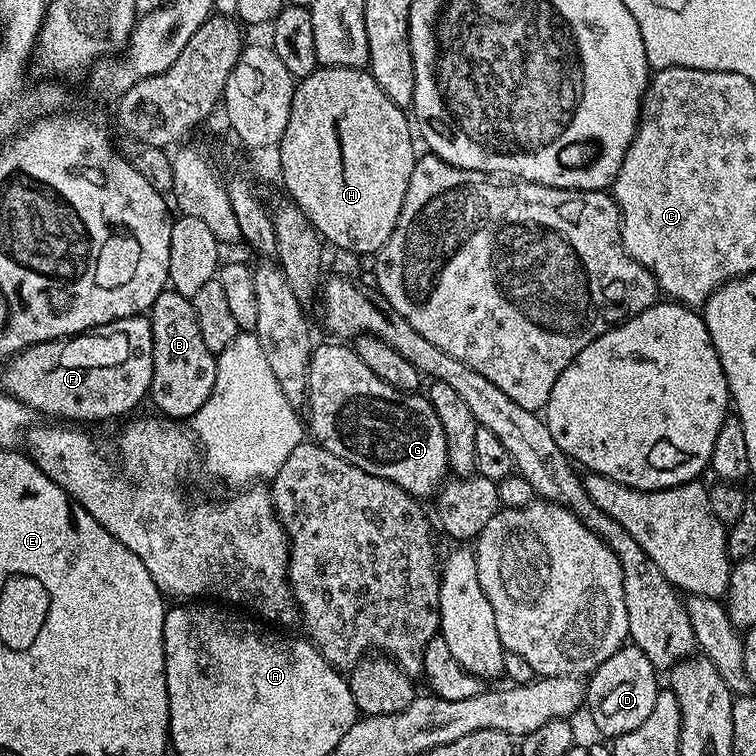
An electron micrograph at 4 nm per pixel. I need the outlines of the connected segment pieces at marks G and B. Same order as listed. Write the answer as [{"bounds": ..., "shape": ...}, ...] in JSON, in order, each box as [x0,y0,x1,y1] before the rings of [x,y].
[{"bounds":[306,342,450,497],"shape":[[[344,342],[332,343],[336,344],[317,343],[312,349],[308,367],[306,428],[311,439],[321,448],[330,450],[330,454],[358,466],[358,470],[366,470],[366,474],[394,482],[414,497],[431,497],[445,483],[450,471],[442,422],[427,395],[398,391],[382,382],[382,378],[378,378],[362,358],[358,358],[355,347],[348,345],[347,348]]]},{"bounds":[150,290,216,422],"shape":[[[165,290],[158,294],[150,309],[152,321],[152,387],[150,400],[156,403],[157,413],[176,422],[195,416],[210,398],[216,377],[216,356],[206,350],[202,330],[198,330],[198,314],[194,314],[191,299]]]}]

